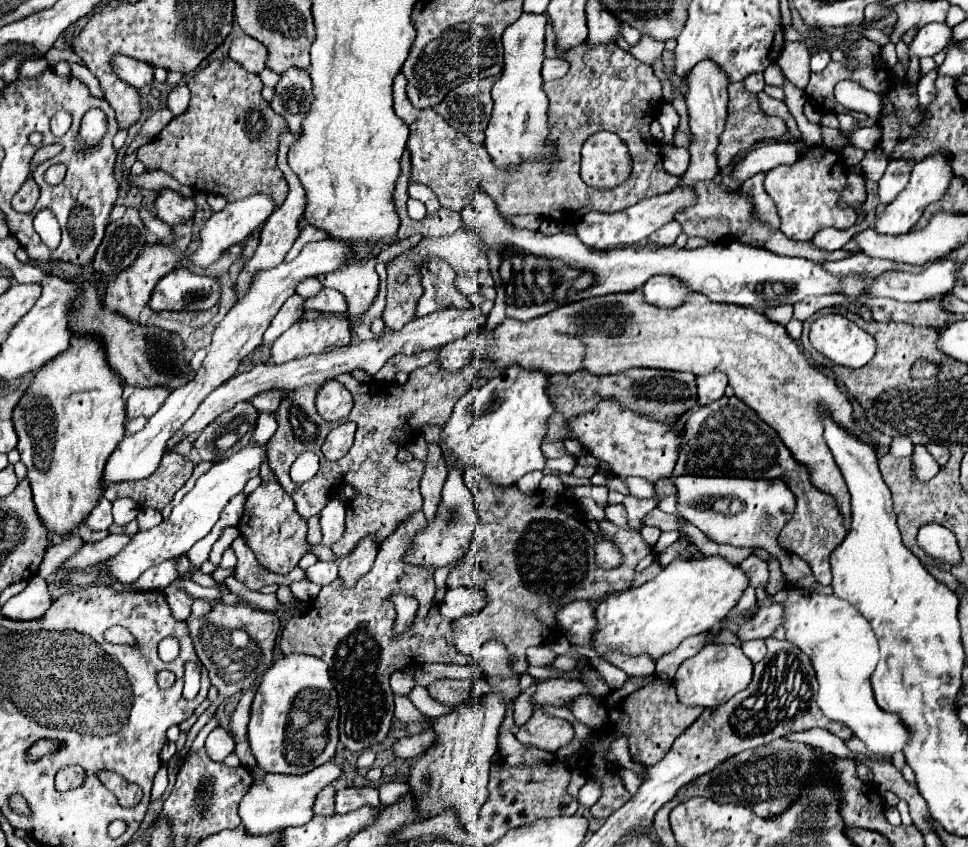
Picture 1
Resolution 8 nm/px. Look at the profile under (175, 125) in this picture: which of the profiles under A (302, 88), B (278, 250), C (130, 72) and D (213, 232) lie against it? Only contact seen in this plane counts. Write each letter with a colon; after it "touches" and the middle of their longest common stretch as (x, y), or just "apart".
A: touches (279, 115)
B: touches (280, 169)
C: apart
D: touches (254, 193)

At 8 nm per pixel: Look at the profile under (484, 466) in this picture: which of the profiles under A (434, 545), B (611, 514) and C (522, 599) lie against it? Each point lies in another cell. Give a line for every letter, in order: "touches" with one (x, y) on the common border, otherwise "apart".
A: touches (458, 467)
B: apart
C: touches (488, 478)

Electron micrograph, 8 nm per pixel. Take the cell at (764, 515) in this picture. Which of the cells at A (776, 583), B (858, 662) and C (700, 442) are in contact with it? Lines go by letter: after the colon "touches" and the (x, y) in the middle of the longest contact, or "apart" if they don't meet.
A: touches (780, 569)
B: touches (813, 589)
C: touches (781, 528)

